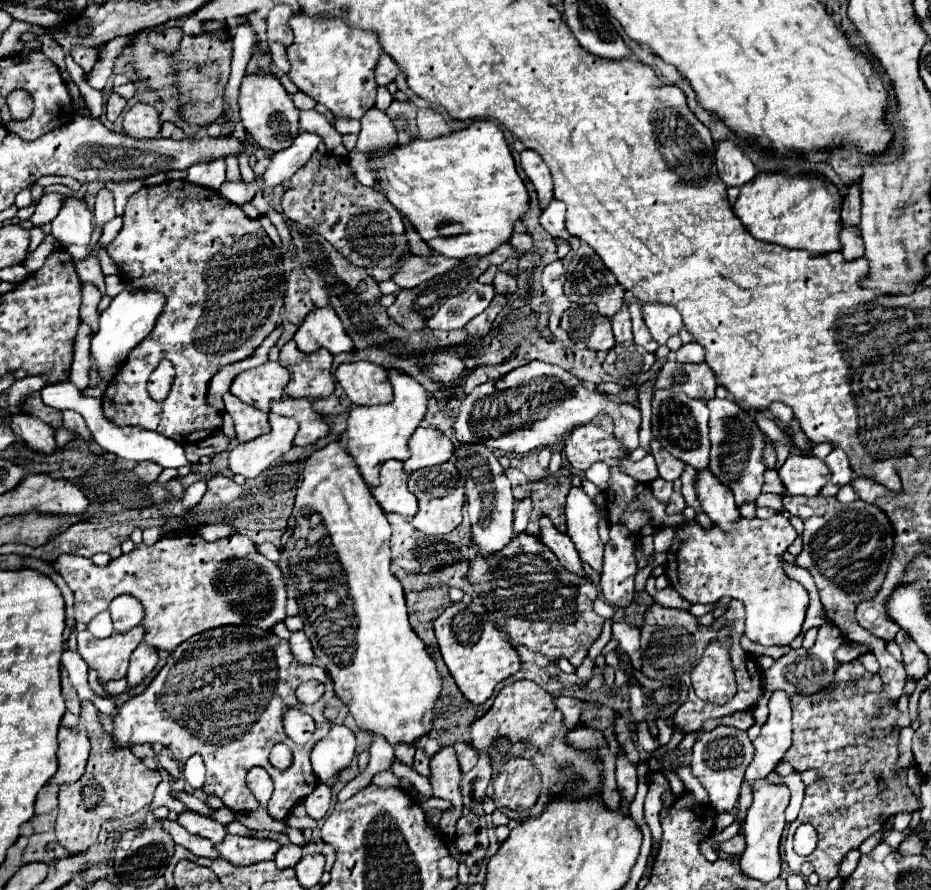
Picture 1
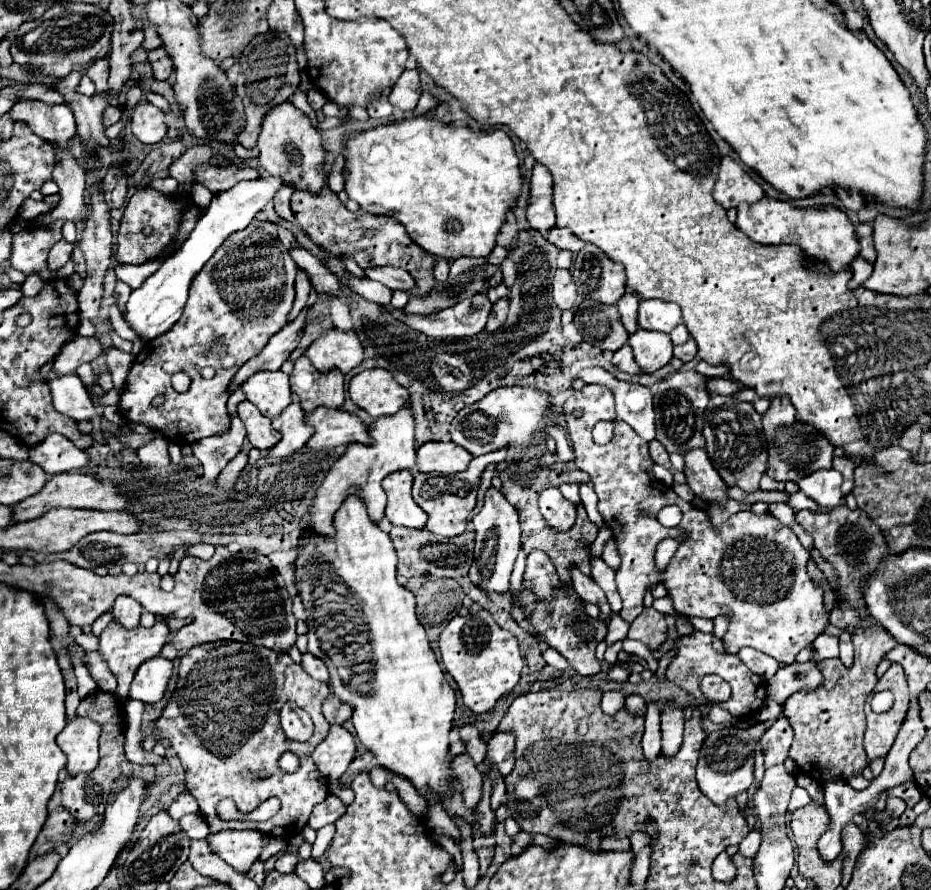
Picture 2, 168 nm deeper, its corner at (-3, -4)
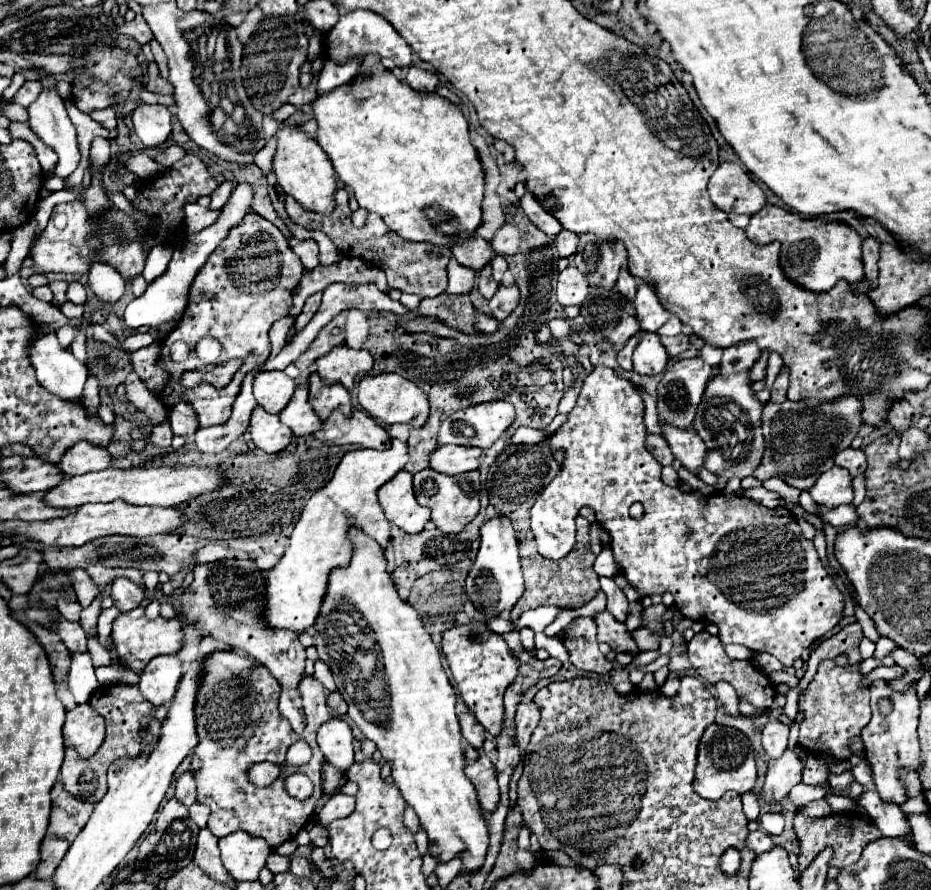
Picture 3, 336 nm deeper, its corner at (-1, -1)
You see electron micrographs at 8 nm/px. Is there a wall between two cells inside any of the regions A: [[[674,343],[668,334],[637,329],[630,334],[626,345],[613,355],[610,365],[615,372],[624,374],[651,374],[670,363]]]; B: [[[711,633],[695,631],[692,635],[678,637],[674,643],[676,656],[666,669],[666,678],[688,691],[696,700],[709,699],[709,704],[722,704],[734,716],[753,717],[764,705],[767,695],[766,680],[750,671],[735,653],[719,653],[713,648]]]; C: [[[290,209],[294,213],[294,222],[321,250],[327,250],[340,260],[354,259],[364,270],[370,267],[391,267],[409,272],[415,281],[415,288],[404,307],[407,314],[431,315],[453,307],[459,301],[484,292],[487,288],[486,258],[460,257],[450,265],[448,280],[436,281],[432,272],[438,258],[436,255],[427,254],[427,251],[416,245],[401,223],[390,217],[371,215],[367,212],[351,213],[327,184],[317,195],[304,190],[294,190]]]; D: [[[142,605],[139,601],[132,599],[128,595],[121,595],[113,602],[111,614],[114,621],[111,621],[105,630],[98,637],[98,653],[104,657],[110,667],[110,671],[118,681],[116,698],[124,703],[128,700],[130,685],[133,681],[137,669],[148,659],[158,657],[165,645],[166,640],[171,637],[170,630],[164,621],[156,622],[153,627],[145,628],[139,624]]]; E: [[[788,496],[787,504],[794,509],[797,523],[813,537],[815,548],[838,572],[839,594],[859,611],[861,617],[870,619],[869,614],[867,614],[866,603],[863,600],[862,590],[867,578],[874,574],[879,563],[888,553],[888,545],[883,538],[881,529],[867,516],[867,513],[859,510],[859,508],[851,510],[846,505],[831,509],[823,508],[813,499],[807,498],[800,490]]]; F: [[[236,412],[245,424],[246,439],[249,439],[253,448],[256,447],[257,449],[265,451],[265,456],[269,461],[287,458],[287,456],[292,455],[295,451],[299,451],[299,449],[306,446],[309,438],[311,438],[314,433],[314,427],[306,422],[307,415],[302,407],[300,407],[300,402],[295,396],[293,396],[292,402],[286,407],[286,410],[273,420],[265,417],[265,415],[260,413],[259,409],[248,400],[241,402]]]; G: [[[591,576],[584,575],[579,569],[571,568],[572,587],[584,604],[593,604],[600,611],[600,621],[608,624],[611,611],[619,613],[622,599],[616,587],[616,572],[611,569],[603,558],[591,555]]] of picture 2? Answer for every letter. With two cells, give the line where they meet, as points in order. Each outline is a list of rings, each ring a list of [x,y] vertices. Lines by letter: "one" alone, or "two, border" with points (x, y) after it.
A: two, border (626, 343), (631, 347), (632, 356), (641, 371)
B: two, border (703, 698), (700, 680), (707, 674), (714, 674), (730, 687), (727, 700), (721, 703)
C: two, border (436, 281), (425, 295), (411, 295)
D: two, border (114, 621), (117, 620), (127, 628), (139, 625)
E: two, border (830, 509), (822, 512), (813, 512), (808, 509), (797, 509), (795, 511)
F: two, border (272, 420), (271, 426), (279, 434), (279, 439), (266, 452)
G: two, border (589, 576), (603, 591), (612, 610)

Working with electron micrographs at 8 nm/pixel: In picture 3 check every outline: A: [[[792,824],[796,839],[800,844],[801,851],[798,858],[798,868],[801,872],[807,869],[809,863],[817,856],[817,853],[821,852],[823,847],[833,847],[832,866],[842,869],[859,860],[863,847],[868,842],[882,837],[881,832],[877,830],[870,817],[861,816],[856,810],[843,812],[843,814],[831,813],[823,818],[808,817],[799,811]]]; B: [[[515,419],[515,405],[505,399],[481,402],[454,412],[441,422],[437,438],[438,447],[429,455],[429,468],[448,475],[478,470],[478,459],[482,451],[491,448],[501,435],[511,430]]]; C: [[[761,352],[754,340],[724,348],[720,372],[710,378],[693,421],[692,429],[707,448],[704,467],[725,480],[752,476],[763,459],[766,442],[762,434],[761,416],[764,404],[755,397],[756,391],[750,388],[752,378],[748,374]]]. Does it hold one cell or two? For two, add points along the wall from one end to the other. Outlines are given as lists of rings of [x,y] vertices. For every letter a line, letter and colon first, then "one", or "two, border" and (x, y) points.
A: one
B: two, border (438, 445), (467, 445), (475, 446), (482, 450)
C: one

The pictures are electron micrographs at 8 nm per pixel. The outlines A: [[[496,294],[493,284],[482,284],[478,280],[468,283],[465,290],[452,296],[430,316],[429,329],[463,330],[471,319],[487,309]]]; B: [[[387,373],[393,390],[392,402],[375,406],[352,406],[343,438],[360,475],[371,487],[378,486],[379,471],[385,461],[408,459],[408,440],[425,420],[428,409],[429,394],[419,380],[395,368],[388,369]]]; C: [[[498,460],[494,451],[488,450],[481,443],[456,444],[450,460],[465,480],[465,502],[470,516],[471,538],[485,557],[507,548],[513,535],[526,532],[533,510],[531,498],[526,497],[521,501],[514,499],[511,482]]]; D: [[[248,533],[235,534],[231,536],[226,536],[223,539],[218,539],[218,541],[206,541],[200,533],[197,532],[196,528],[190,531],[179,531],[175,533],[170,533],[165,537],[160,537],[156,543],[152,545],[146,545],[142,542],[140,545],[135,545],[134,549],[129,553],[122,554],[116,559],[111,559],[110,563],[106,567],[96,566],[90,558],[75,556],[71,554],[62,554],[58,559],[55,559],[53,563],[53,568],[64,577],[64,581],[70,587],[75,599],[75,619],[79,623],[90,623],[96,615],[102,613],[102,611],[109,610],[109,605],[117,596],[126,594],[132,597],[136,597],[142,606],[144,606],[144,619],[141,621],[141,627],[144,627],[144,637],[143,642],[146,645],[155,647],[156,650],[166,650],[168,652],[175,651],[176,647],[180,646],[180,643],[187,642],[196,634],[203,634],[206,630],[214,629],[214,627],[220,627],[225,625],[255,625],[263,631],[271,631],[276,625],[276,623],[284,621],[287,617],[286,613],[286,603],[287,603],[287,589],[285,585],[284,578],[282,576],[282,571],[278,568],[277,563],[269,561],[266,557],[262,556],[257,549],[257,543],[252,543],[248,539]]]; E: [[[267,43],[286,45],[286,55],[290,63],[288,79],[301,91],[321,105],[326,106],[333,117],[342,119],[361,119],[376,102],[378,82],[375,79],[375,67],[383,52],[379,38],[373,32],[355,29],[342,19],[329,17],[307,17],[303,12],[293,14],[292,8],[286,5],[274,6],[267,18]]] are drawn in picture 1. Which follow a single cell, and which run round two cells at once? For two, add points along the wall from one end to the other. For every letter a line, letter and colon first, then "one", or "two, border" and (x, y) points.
A: one
B: one
C: two, border (517, 501), (513, 509), (512, 532), (514, 534)
D: one
E: two, border (292, 13), (288, 23), (293, 38), (292, 42), (287, 46)

